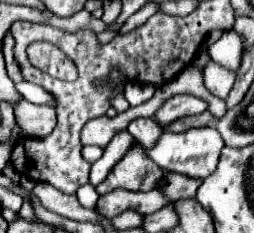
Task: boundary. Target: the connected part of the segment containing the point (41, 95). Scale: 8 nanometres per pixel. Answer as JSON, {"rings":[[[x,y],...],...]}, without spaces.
{"rings":[[[20,82],[20,84],[16,84],[16,88],[18,88],[20,96],[22,96],[22,98],[26,98],[28,102],[34,102],[34,104],[50,104],[50,106],[56,106],[56,104],[52,104],[52,96],[50,96],[50,94],[48,94],[44,88],[40,88],[40,86],[36,86],[36,84]]]}

